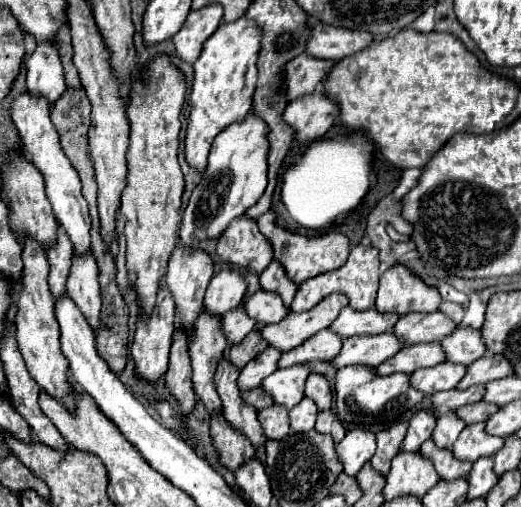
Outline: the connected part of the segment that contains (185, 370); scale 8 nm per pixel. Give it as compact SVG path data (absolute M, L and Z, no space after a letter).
M175 330L165 382L175 394L175 398L179 400L181 412L191 412L197 402L193 394L193 384L191 384L191 360L189 360L187 346L189 346L189 340L185 338L185 330Z

